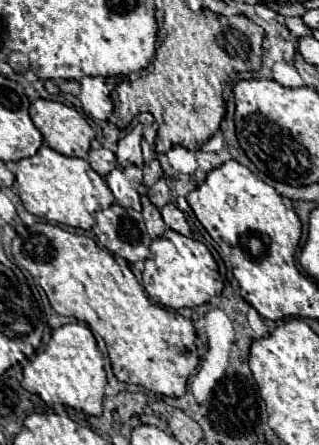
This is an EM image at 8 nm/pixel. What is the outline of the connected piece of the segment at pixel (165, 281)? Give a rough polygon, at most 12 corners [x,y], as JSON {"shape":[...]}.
{"shape":[[167,230],[151,242],[143,288],[179,310],[219,296],[203,242]]}

